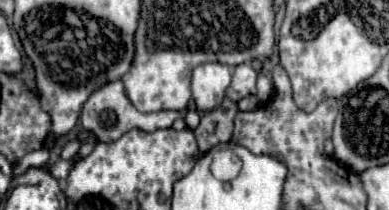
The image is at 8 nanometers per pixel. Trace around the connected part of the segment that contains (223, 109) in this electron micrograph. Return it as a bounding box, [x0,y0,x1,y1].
[195,99,237,153]

